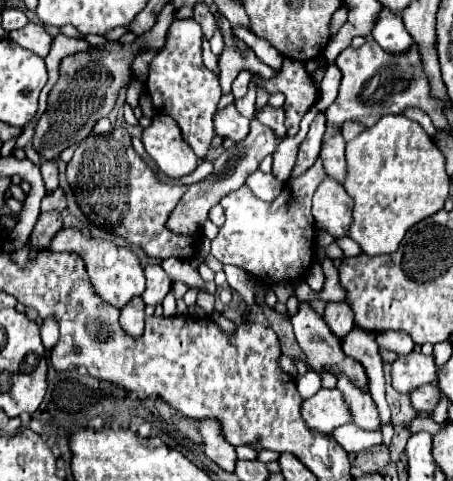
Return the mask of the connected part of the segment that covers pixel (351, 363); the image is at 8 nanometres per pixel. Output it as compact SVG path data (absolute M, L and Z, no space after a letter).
M300 304L298 314L294 316L294 334L296 334L296 340L298 340L300 348L302 348L302 352L306 354L308 366L310 366L314 372L320 374L320 372L328 370L328 372L332 372L334 376L346 374L346 376L352 380L352 384L358 386L360 390L366 390L366 388L368 388L368 376L366 376L364 366L362 366L358 360L354 360L354 358L350 358L350 356L346 356L346 354L342 352L340 338L338 338L336 334L332 334L332 330L330 330L328 324L322 320L322 316L318 316L316 312L312 312L310 304Z

